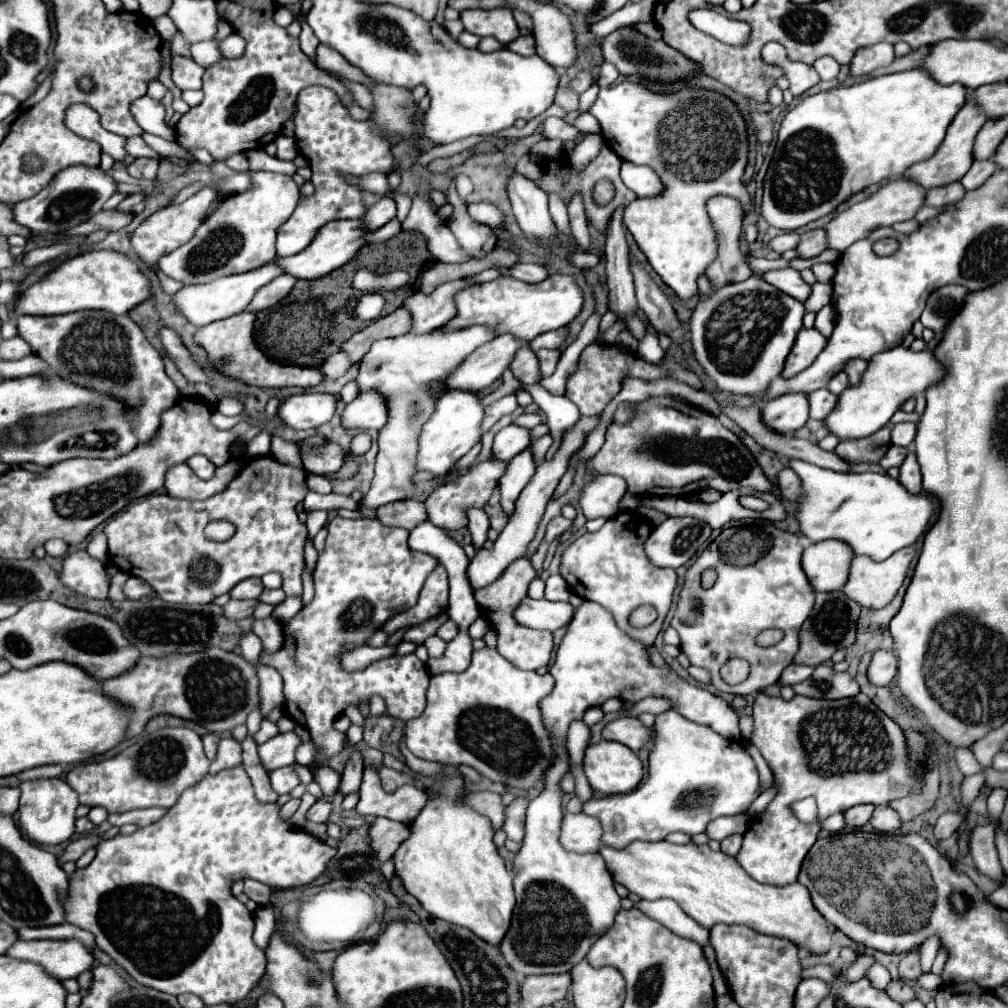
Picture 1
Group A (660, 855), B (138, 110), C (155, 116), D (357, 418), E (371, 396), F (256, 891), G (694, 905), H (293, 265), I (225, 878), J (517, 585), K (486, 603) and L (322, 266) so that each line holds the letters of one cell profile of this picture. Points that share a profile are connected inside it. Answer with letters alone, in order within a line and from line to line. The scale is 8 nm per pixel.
A G
B C
D E
F
H L
I
J K

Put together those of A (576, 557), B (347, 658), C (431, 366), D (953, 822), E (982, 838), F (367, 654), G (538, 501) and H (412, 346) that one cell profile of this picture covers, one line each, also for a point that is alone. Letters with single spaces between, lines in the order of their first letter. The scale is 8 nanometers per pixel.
A
B F
C H
D
E
G

